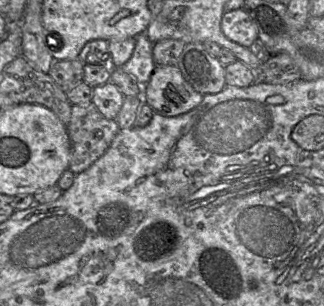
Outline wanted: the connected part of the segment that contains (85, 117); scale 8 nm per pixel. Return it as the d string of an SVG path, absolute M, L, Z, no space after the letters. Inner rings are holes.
M92 102L72 105L66 129L70 139L69 169L76 175L97 161L120 131L116 120L105 118Z

